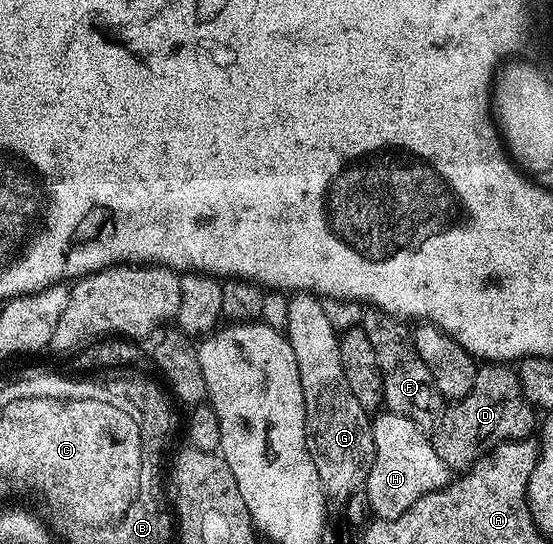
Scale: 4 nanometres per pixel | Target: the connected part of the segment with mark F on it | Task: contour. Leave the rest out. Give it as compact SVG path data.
M374 307L365 311L362 326L366 330L366 338L370 338L370 346L374 346L374 358L378 358L387 411L402 414L425 430L431 429L443 414L446 401L438 386L434 386L434 377L430 370L426 370L426 362L418 358L413 329L401 317L391 316L389 312L381 312Z

